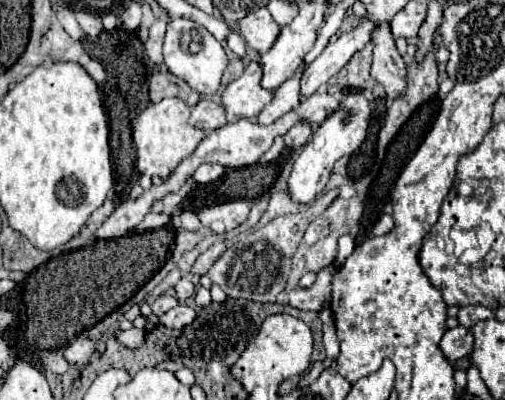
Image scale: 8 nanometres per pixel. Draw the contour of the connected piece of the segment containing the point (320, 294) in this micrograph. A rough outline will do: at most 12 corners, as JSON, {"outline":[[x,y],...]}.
{"outline":[[335,267],[317,273],[313,287],[293,289],[289,305],[319,311],[331,301]]}

